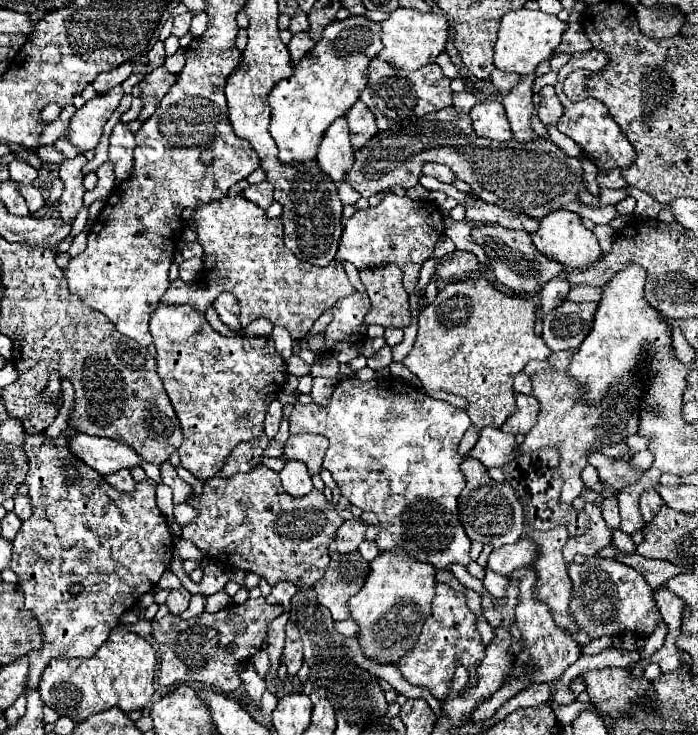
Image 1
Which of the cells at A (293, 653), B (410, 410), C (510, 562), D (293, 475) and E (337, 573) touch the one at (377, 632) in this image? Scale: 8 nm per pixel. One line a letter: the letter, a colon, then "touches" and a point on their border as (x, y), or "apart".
A: apart
B: touches (410, 555)
C: apart
D: apart
E: touches (358, 591)

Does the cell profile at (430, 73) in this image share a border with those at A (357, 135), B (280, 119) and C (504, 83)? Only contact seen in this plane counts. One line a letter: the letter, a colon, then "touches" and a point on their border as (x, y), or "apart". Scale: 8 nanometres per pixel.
A: touches (372, 113)
B: touches (368, 77)
C: apart

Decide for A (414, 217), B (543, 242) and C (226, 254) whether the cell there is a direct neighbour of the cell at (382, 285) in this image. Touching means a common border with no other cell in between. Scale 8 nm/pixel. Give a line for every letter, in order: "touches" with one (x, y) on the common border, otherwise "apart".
A: touches (398, 268)
B: apart
C: touches (362, 283)

